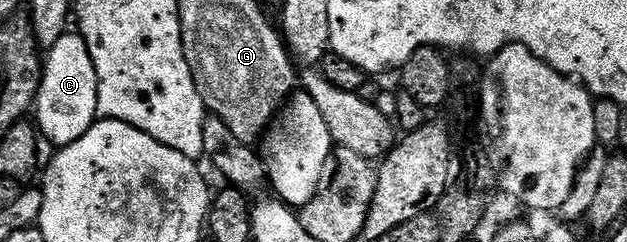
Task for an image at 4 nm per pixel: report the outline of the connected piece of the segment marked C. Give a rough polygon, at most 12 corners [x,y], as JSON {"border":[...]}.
{"border":[[84,37],[47,49],[35,123],[55,146],[98,117],[98,74]]}

